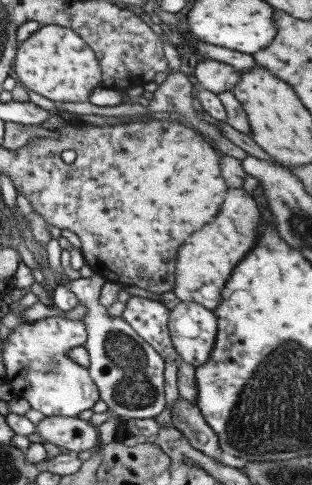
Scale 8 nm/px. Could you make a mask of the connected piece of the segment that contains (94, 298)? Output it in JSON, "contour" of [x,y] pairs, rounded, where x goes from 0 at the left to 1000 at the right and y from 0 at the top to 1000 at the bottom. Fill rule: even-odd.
{"contour":[[[173,561],[183,579],[189,586],[208,586],[212,590],[221,590],[228,594],[228,600],[237,600],[237,606],[247,610],[247,619],[253,625],[260,625],[266,631],[276,633],[276,652],[269,656],[269,664],[279,668],[279,682],[282,682],[282,697],[276,703],[276,709],[266,713],[282,724],[285,736],[288,736],[288,753],[279,757],[282,767],[288,769],[292,781],[308,790],[308,796],[314,798],[314,804],[321,806],[321,823],[324,827],[337,827],[346,835],[346,843],[356,847],[365,847],[375,858],[385,860],[388,866],[397,864],[478,864],[478,862],[497,862],[503,856],[516,854],[519,847],[532,841],[532,819],[526,812],[526,765],[529,765],[529,746],[526,740],[510,732],[510,726],[481,709],[471,707],[458,697],[449,695],[446,689],[436,687],[436,682],[410,670],[410,666],[391,656],[391,654],[369,654],[349,652],[343,645],[346,635],[324,629],[317,623],[321,616],[321,604],[330,592],[330,586],[340,581],[340,575],[330,575],[327,571],[317,571],[311,565],[298,565],[285,573],[250,573],[240,579],[221,581],[221,579],[202,579],[192,577],[189,571],[183,571],[179,563]]]}

